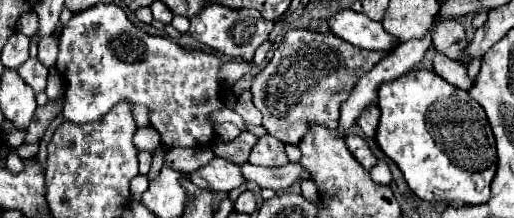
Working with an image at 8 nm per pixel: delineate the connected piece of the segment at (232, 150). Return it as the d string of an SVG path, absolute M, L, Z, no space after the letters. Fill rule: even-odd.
M243 131L231 143L215 143L215 155L223 157L236 165L248 162L252 147L257 143L258 137L249 131Z

